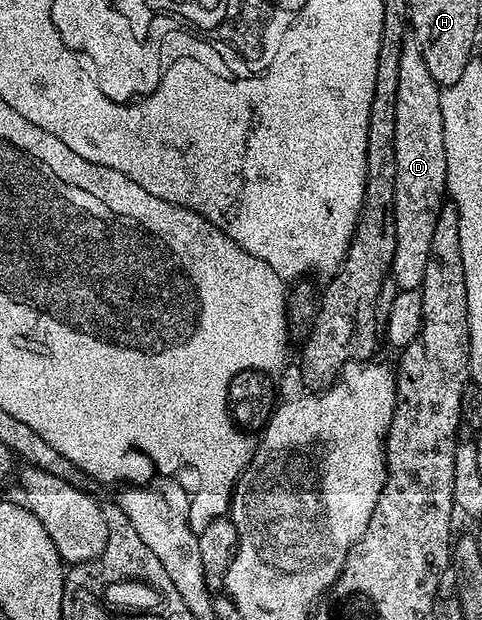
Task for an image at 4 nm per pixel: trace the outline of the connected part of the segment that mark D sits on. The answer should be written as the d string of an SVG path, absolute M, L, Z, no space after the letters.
M407 37L402 44L400 56L400 80L396 84L396 192L394 193L394 219L396 220L396 252L390 265L389 273L399 290L418 290L424 280L424 268L428 268L428 252L432 252L432 236L436 233L436 216L440 216L440 208L447 201L446 193L446 157L444 156L444 120L440 116L440 87L432 80L432 72L428 72L428 64L424 64L422 50L414 37Z

